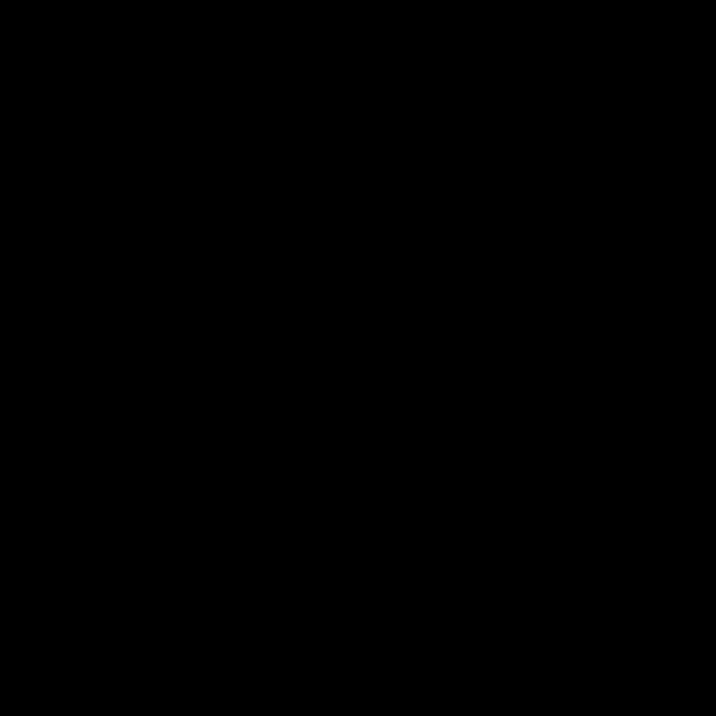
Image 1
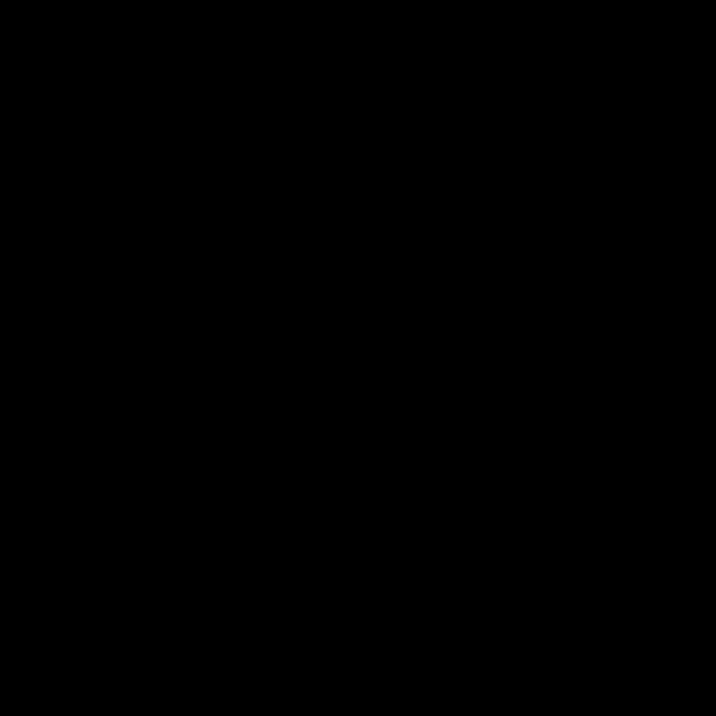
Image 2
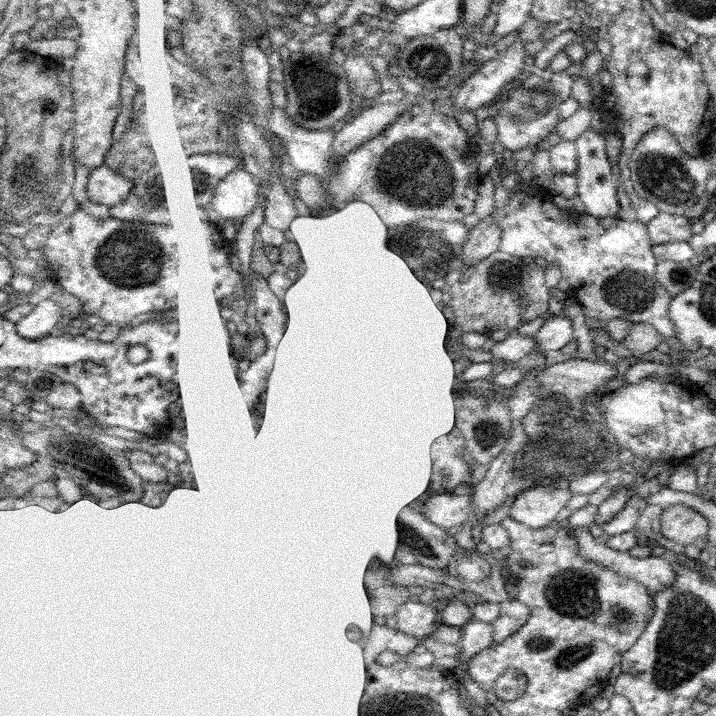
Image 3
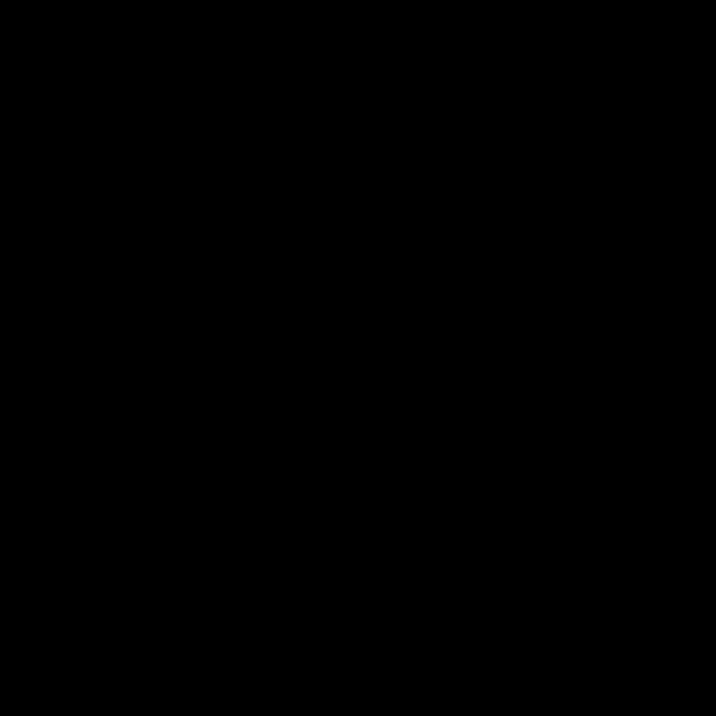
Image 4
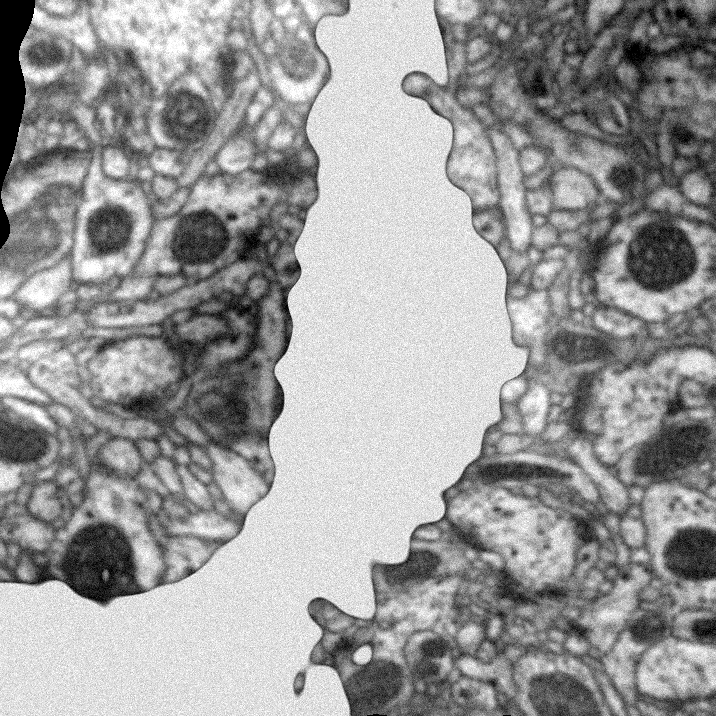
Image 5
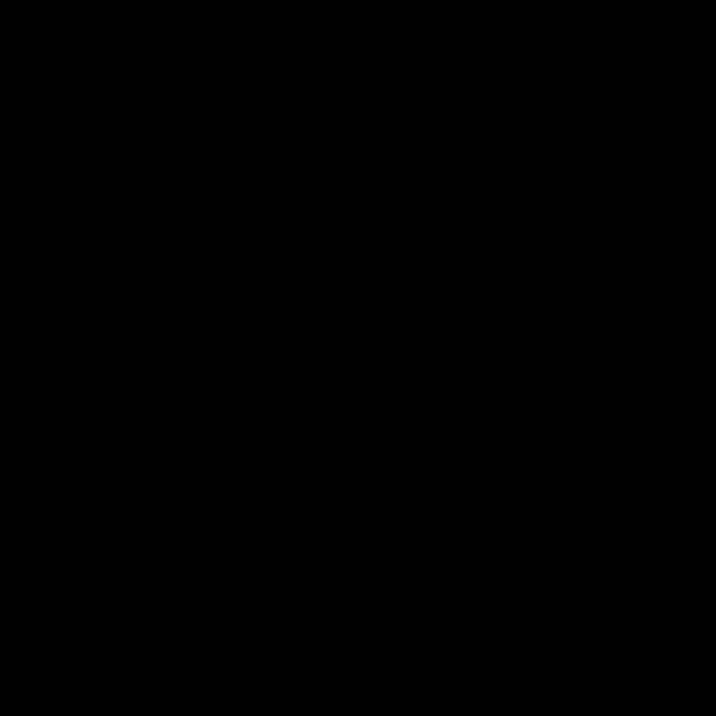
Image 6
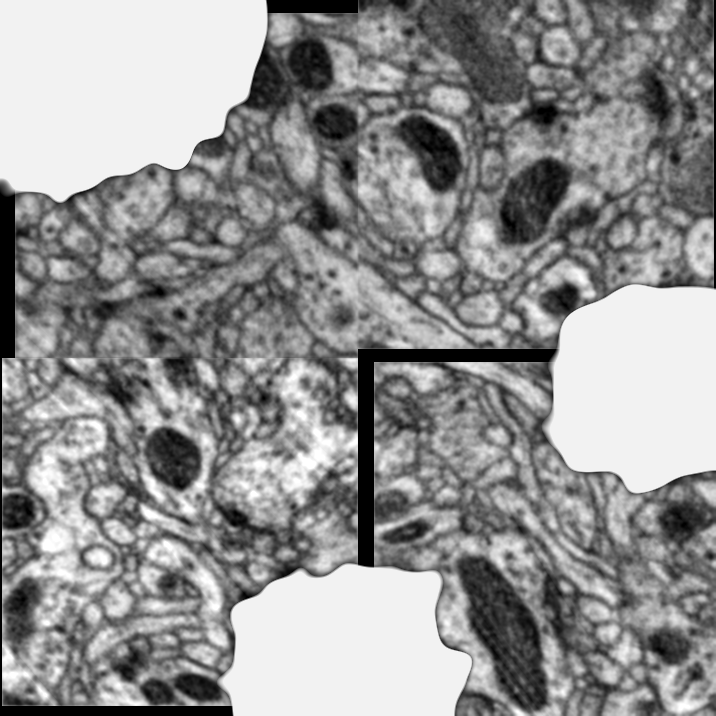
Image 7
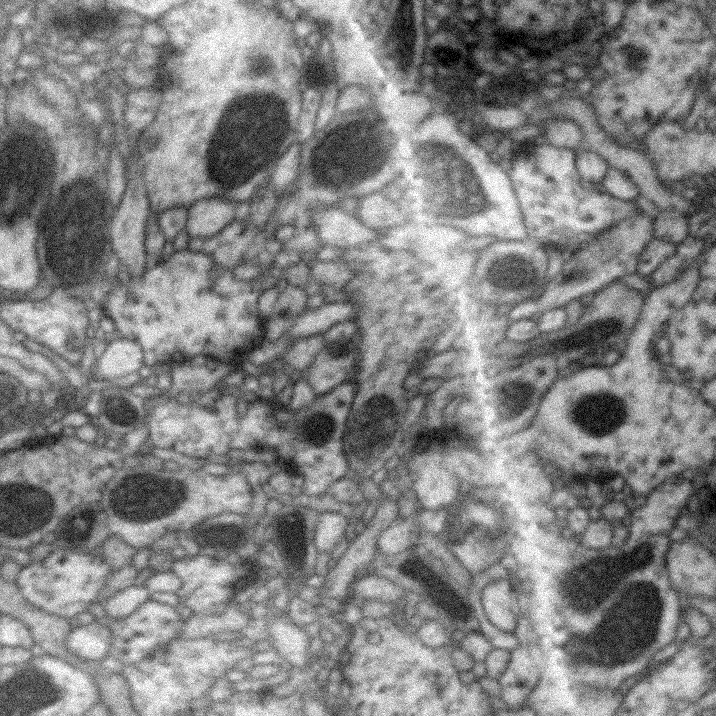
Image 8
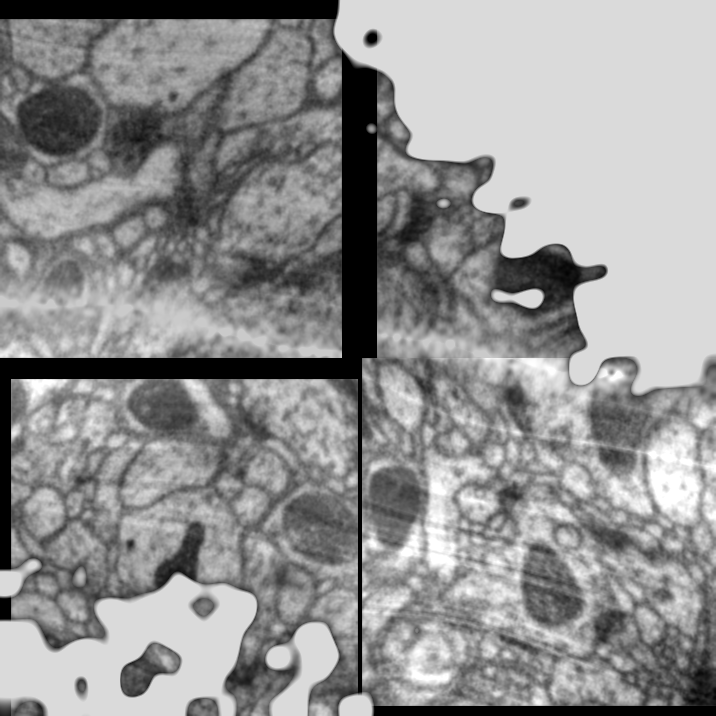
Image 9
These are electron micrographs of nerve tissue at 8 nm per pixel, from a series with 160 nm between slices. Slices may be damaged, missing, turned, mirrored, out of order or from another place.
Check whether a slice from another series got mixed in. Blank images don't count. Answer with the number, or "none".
9

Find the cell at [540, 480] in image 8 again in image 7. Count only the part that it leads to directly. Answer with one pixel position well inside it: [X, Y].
[175, 555]

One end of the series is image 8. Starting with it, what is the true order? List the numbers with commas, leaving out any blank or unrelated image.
8, 3, 5, 7

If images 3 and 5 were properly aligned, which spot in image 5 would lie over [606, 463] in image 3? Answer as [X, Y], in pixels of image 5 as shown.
[187, 419]

